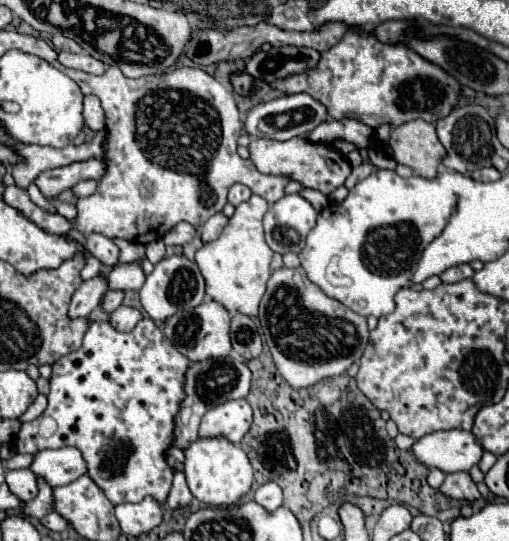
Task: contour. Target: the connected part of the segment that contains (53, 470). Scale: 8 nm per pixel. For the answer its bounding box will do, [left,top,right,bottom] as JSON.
[29,448,85,488]

